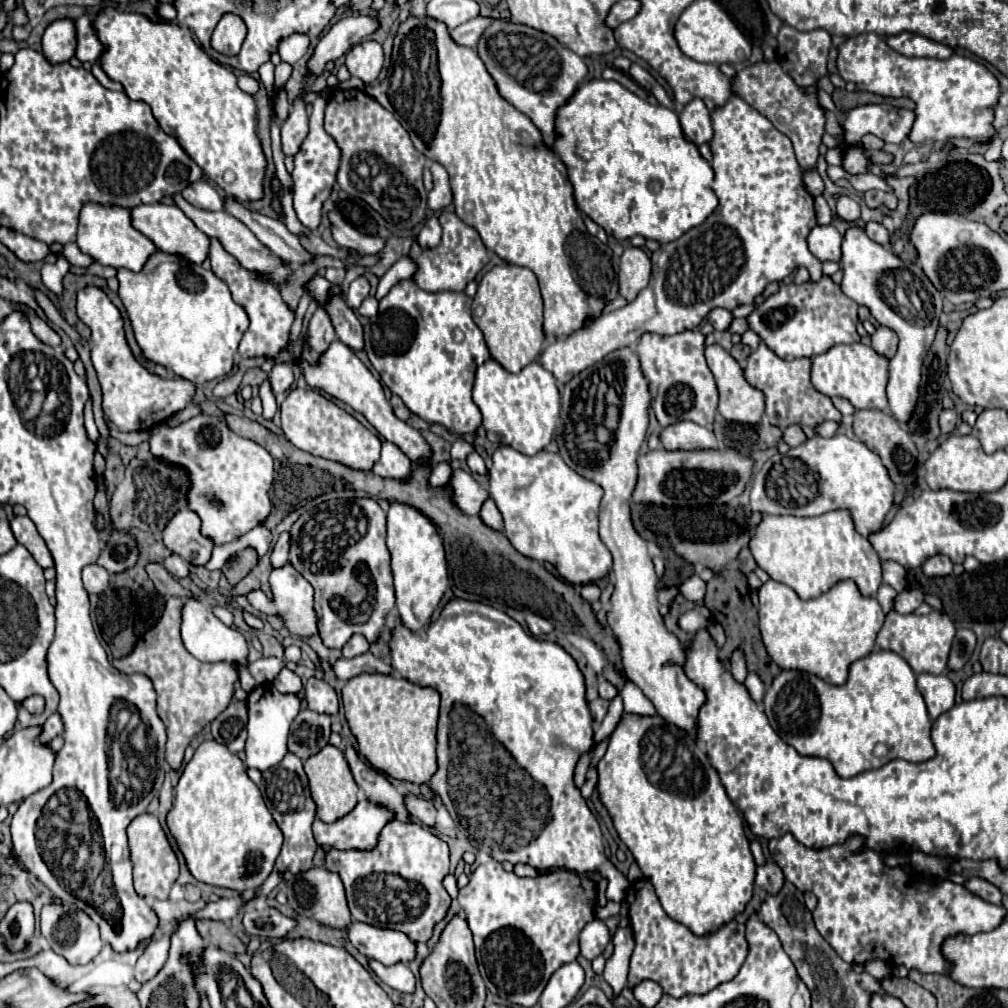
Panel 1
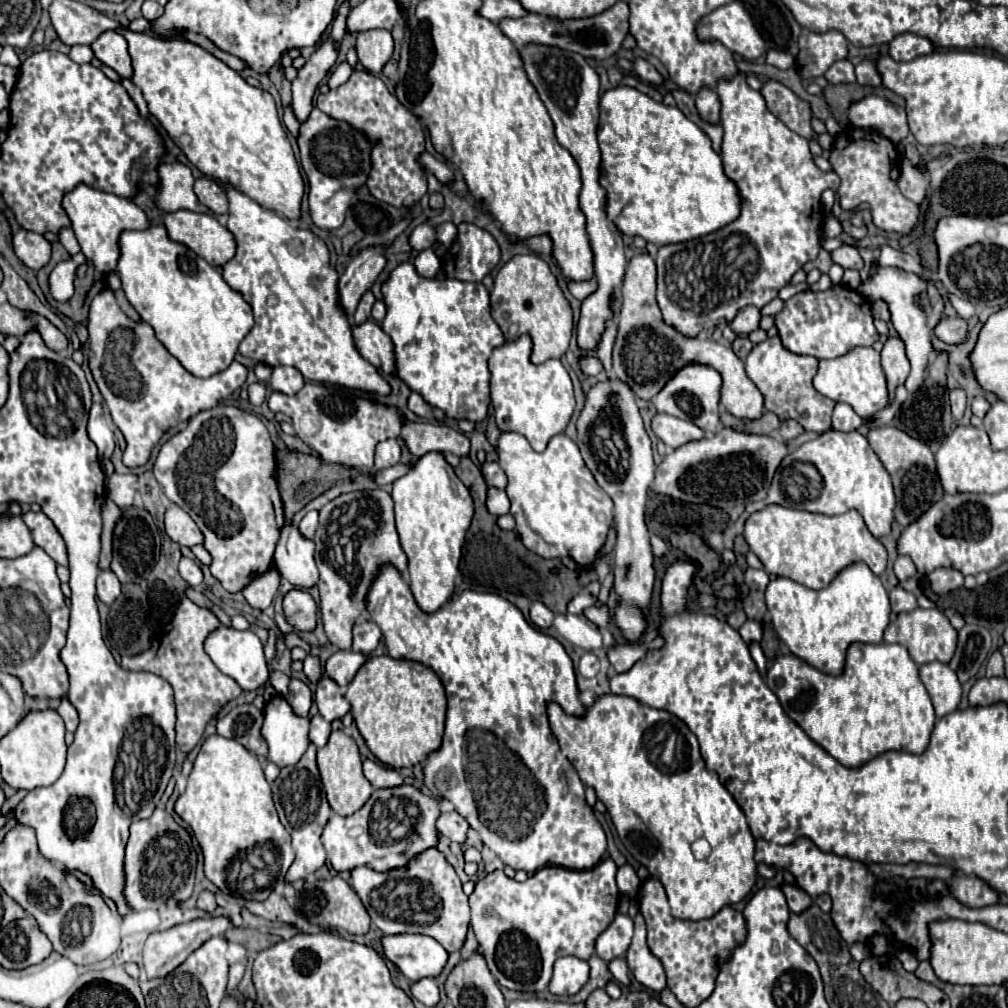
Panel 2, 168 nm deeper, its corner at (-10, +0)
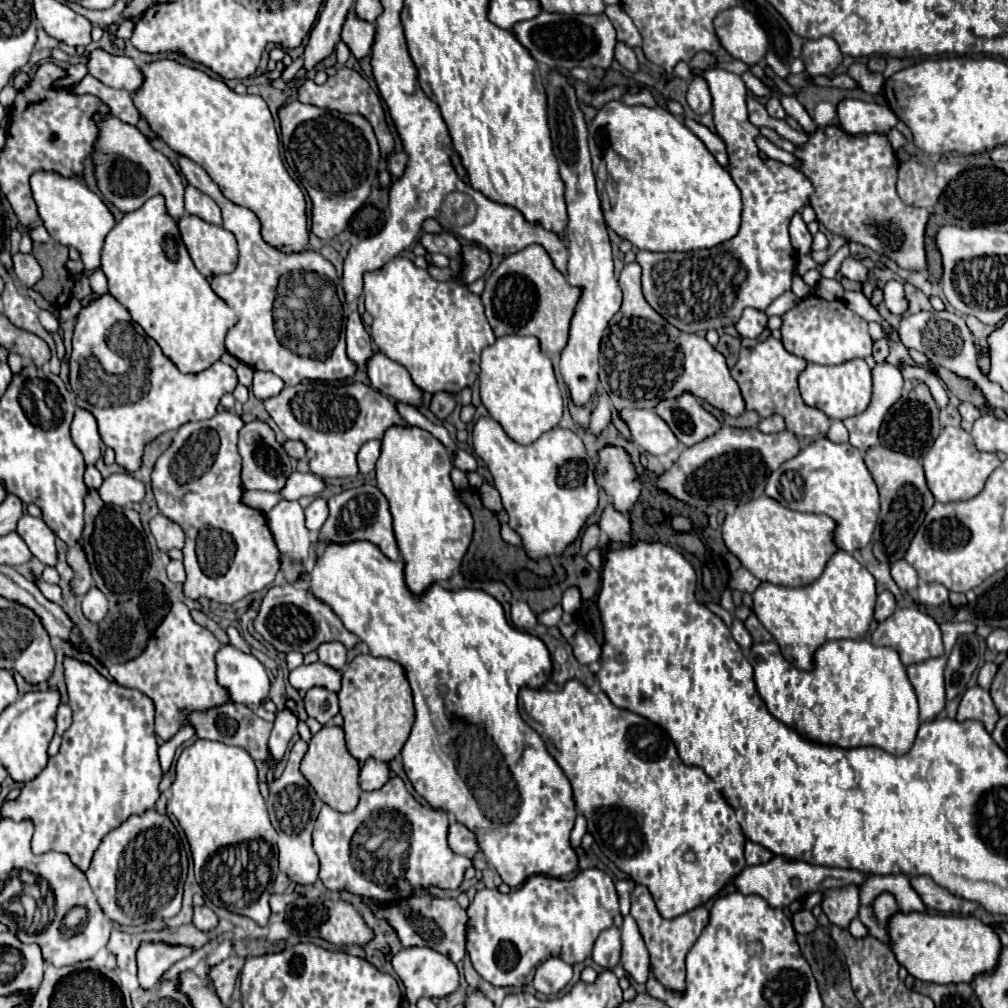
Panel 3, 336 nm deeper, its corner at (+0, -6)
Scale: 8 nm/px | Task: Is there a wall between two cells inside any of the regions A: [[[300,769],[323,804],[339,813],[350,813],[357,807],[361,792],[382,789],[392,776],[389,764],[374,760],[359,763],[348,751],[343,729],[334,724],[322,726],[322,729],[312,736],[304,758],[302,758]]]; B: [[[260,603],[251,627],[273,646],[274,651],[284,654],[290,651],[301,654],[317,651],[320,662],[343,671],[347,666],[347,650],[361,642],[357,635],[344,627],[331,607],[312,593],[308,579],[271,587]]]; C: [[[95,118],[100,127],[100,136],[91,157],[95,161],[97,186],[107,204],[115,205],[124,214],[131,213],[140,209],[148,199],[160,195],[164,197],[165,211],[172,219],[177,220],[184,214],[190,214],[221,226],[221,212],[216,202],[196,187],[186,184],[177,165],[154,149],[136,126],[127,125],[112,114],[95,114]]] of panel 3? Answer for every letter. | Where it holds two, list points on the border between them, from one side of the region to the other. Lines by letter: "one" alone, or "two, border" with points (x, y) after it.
A: two, border (361, 763), (358, 769), (358, 785), (361, 791)
B: two, border (317, 650), (323, 642), (332, 639), (338, 640), (346, 650)
C: two, border (186, 184), (184, 186), (184, 207), (187, 213)

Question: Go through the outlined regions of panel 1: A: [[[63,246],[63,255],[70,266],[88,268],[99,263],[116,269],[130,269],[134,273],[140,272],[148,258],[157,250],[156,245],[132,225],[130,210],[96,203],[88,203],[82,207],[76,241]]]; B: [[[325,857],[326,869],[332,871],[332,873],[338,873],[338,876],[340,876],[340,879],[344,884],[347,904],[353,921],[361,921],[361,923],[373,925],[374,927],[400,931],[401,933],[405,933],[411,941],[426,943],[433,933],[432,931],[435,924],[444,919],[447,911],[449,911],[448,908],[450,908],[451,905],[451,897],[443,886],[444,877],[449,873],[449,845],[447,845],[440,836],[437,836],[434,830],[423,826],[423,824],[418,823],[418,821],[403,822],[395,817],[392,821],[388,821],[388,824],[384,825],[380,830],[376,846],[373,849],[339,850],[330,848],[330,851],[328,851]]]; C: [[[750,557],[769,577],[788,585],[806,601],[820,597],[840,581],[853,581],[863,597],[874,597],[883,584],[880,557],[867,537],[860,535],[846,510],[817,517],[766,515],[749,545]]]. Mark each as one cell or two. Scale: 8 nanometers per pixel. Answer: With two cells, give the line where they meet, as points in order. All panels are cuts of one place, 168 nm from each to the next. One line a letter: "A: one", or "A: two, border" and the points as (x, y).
A: two, border (75, 241), (78, 248), (96, 262)
B: one
C: one

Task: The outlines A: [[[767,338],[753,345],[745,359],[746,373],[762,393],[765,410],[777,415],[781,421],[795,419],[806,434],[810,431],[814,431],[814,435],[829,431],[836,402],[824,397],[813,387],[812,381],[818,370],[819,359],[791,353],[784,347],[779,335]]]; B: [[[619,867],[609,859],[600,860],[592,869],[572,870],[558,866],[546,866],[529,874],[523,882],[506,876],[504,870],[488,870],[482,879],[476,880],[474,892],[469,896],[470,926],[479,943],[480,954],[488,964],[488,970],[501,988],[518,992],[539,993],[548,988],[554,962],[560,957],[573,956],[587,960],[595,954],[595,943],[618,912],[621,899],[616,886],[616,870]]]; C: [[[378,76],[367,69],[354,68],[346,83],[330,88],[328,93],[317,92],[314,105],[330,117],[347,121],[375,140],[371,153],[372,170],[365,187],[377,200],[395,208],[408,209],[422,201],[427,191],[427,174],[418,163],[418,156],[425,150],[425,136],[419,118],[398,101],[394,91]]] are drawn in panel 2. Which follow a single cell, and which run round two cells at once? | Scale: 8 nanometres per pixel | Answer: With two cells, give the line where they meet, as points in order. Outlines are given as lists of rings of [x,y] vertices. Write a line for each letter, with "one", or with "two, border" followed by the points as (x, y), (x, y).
A: one
B: one
C: one

